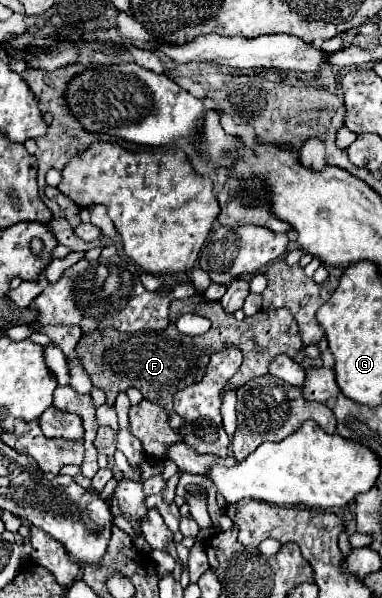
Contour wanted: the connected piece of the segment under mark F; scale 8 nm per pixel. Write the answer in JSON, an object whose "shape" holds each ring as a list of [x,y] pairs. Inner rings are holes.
{"shape":[[[194,294],[190,300],[178,300],[174,304],[174,316],[170,316],[172,322],[164,332],[138,332],[138,334],[122,334],[116,328],[104,328],[104,330],[94,330],[86,336],[82,336],[76,344],[76,354],[86,370],[86,374],[92,380],[94,388],[100,388],[106,392],[106,404],[112,406],[114,398],[118,392],[124,392],[126,388],[136,388],[142,392],[146,400],[152,400],[154,404],[162,406],[166,412],[172,410],[172,394],[174,390],[194,384],[204,376],[208,358],[212,352],[222,348],[224,344],[232,344],[242,350],[244,360],[242,366],[236,372],[236,384],[230,386],[242,386],[248,380],[256,376],[264,376],[268,372],[270,362],[278,354],[286,354],[288,358],[296,360],[304,368],[318,368],[322,366],[322,360],[308,360],[304,354],[304,344],[298,340],[298,328],[296,320],[290,316],[286,308],[278,308],[272,312],[258,312],[250,318],[244,318],[238,322],[234,314],[224,312],[220,302],[206,300],[200,294]],[[186,312],[196,312],[212,322],[212,328],[202,334],[202,336],[186,336],[176,330],[176,318],[186,314]]]}

